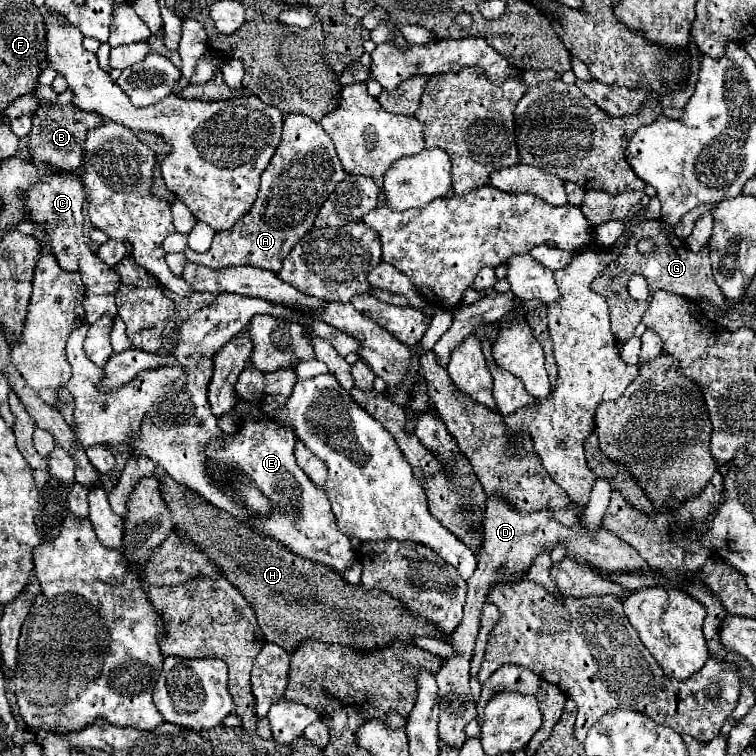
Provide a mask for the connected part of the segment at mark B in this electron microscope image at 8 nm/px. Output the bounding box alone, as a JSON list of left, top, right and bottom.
[27,102,103,170]

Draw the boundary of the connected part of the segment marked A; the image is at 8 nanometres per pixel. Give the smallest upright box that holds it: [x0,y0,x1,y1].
[185,114,345,272]

